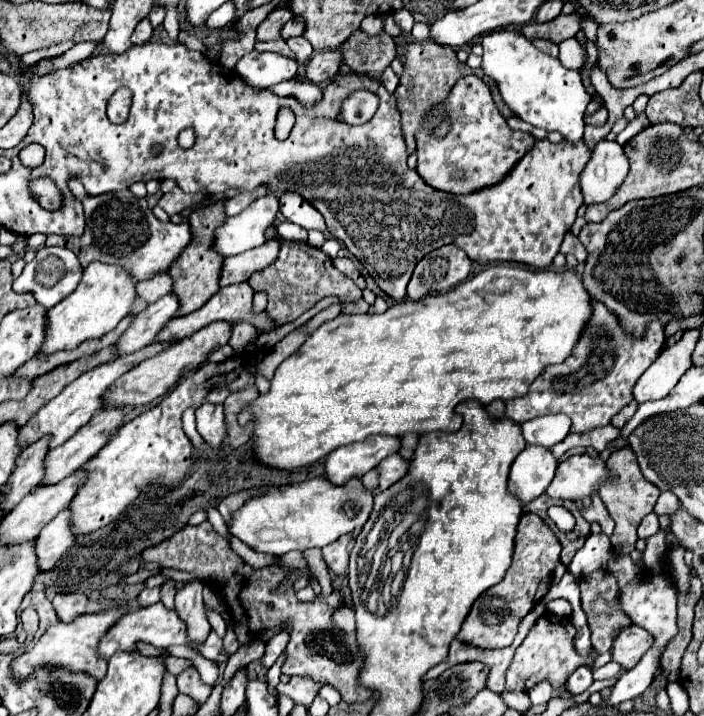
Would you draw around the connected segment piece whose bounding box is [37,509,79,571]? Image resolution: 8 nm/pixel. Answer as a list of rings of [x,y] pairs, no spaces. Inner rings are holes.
[[[63,509],[49,525],[41,529],[37,537],[37,557],[41,571],[51,569],[69,547],[77,545],[77,539],[79,537],[71,527],[71,513],[69,509]]]

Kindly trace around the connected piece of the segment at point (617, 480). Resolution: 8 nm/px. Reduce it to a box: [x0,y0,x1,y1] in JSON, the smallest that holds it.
[599,447,661,555]

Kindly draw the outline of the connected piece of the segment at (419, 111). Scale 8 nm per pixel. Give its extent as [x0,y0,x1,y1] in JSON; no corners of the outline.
[395,43,471,151]

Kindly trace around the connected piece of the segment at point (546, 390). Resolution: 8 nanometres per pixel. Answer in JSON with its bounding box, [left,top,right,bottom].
[506,301,667,433]

